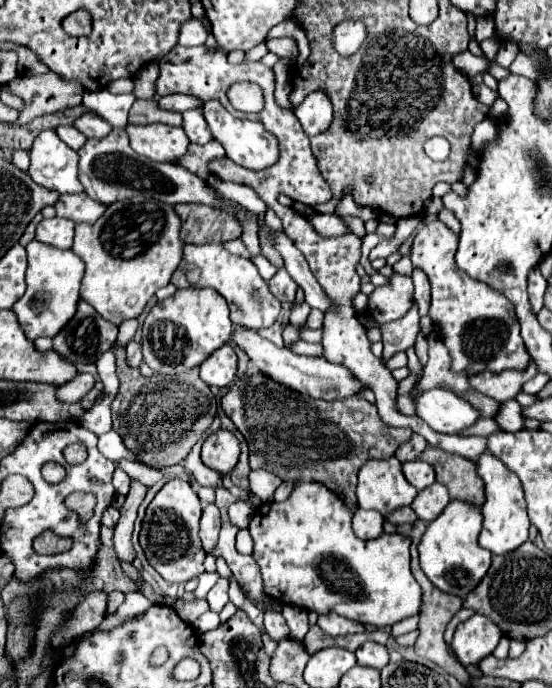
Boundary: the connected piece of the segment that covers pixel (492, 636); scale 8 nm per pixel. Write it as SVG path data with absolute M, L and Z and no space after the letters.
M474 614L466 622L458 624L452 638L452 652L462 666L478 664L482 658L490 656L502 638L502 630L486 620L482 614Z

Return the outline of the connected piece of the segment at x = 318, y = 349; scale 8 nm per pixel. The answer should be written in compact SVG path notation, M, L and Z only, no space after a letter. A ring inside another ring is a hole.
M301 339L294 344L288 346L287 348L299 355L307 355L314 357L321 357L323 355L323 346L321 343L308 343Z

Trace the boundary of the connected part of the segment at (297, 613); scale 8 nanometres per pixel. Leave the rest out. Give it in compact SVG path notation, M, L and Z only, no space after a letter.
M282 604L282 616L286 618L290 630L292 630L292 638L298 640L300 644L304 644L304 636L308 632L308 612L300 606L288 606Z

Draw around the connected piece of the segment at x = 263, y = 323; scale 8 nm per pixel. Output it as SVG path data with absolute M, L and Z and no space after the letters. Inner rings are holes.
M184 244L184 256L176 272L172 274L176 288L214 288L226 298L230 308L230 320L236 326L248 330L262 330L276 322L280 314L280 302L268 290L268 282L258 274L258 268L250 258L230 254L222 244Z

